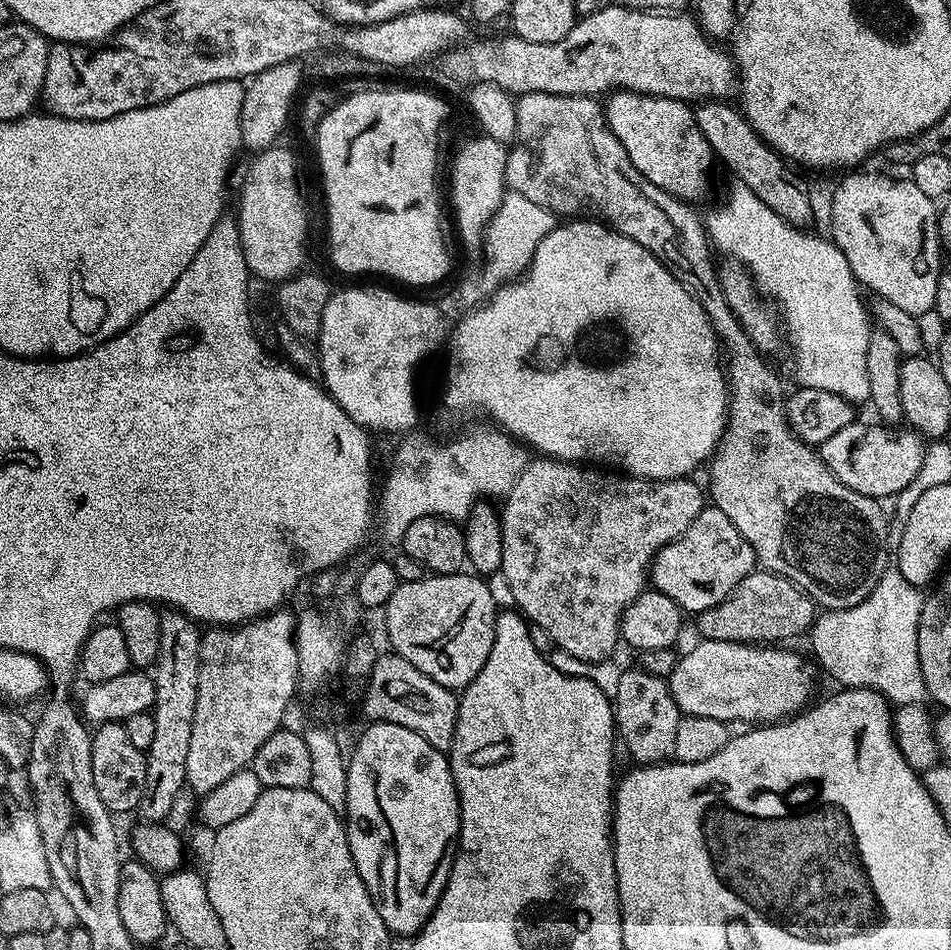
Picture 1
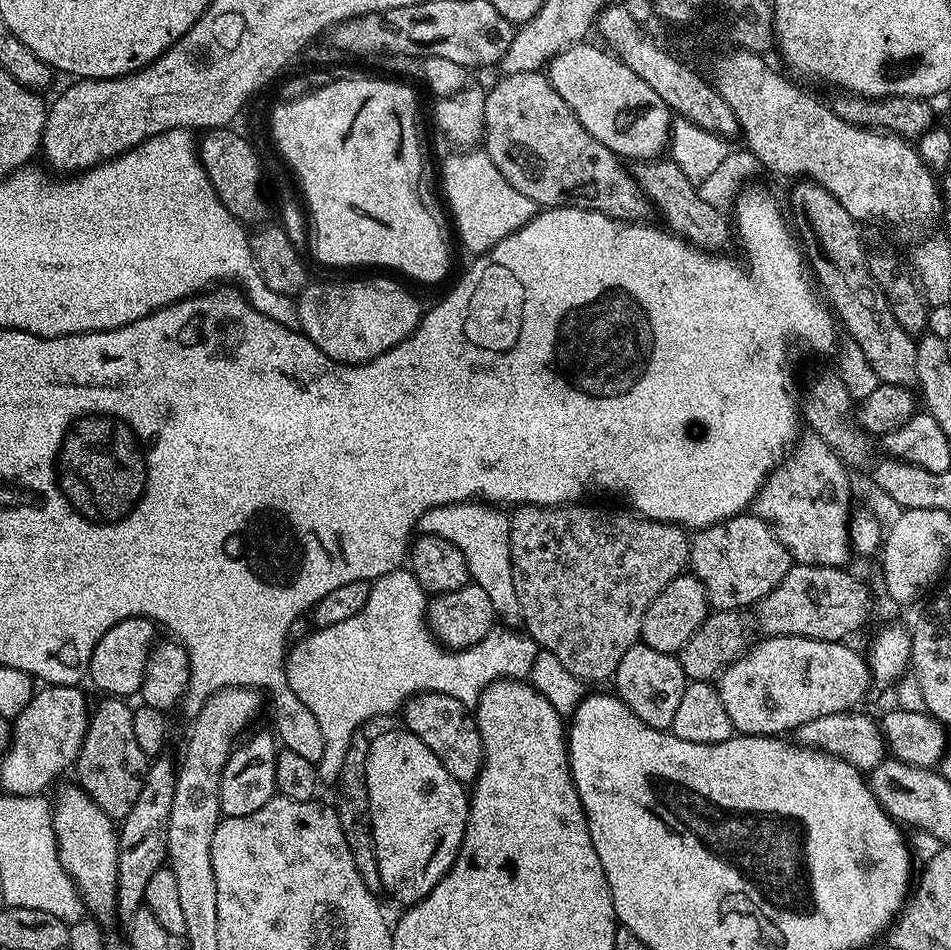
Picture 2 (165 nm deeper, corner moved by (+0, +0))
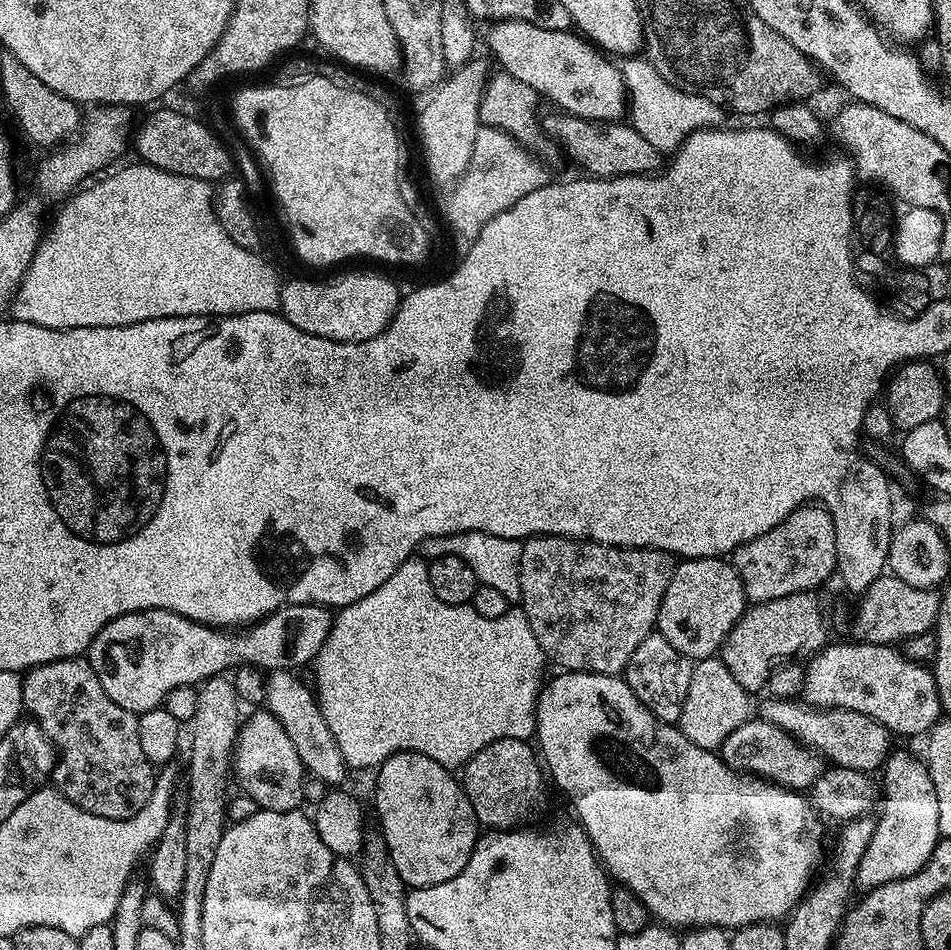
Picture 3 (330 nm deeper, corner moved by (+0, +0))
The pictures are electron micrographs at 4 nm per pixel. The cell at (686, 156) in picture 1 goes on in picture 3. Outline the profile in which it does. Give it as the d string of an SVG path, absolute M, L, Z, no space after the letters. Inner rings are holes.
M497 20L489 23L487 28L488 48L496 55L496 60L500 63L499 67L514 78L518 78L518 82L526 82L526 86L533 88L537 96L544 98L548 95L560 107L557 109L583 120L616 122L625 115L629 107L629 97L625 91L621 69L617 65L612 65L613 61L607 55L597 51L589 41L570 30L567 32L546 30L521 20Z

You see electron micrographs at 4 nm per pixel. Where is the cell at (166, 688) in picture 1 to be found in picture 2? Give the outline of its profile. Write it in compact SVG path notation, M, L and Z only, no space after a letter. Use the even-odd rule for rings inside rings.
M165 758L149 763L142 782L142 794L134 802L134 810L126 814L118 833L118 890L116 891L116 915L124 922L131 920L139 908L145 907L144 895L149 879L165 867L168 859L168 823L174 806L177 765Z

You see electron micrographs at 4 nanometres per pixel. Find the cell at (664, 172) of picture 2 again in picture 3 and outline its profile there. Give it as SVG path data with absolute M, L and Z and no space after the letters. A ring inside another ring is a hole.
M556 114L560 116L543 117L542 128L545 133L556 136L558 143L564 147L564 152L580 168L585 168L587 175L592 178L605 180L615 176L646 176L661 171L662 153L654 148L653 143L646 142L638 130L628 122L609 122L606 120L583 120L577 116L567 114Z

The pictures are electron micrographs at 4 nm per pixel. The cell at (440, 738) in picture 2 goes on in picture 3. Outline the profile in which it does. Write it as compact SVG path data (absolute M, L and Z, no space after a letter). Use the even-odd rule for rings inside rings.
M502 738L470 757L463 765L463 772L464 793L470 798L470 806L474 806L477 821L485 829L507 830L531 825L548 804L546 772L529 741Z

